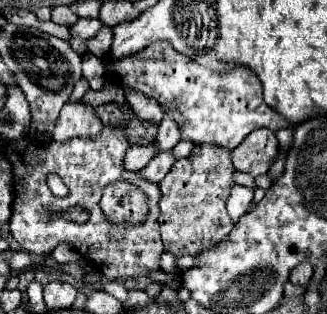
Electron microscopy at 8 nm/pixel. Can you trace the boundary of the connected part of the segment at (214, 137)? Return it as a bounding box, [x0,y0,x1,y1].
[106,42,288,150]

